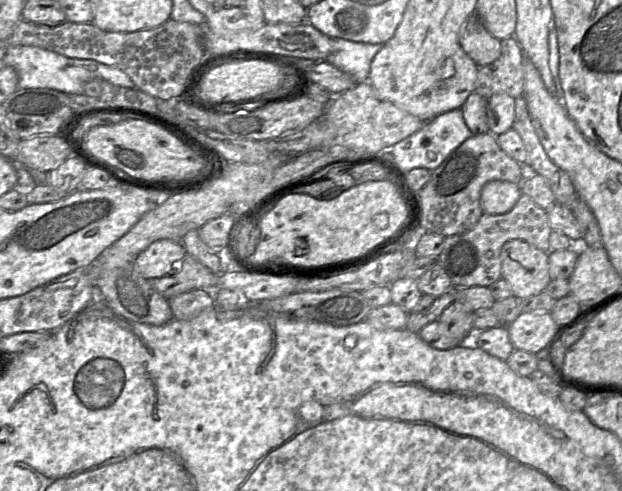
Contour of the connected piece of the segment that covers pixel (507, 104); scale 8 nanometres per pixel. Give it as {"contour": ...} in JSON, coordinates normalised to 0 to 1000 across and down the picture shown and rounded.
{"contour":[[[801,189],[783,200],[786,267],[801,277],[823,261],[828,242],[828,200]]]}

